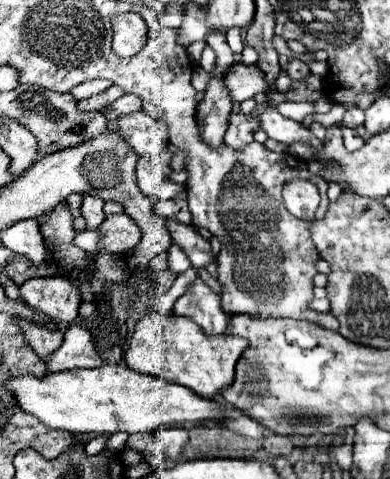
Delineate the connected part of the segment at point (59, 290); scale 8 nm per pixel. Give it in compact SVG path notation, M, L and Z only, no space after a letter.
M61 276L29 278L21 284L23 302L35 312L47 316L53 324L69 326L77 318L77 308L81 304L79 290Z

